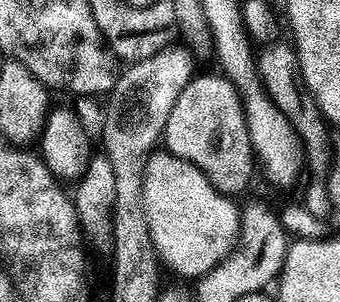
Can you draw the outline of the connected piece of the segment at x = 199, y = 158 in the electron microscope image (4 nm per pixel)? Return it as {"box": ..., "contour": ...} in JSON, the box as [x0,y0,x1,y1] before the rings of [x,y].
{"box":[163,74,255,197],"contour":[[[223,74],[194,75],[189,85],[175,98],[171,118],[167,118],[163,137],[164,151],[195,166],[224,196],[232,197],[253,180],[255,157],[245,121],[245,105],[241,93]]]}

